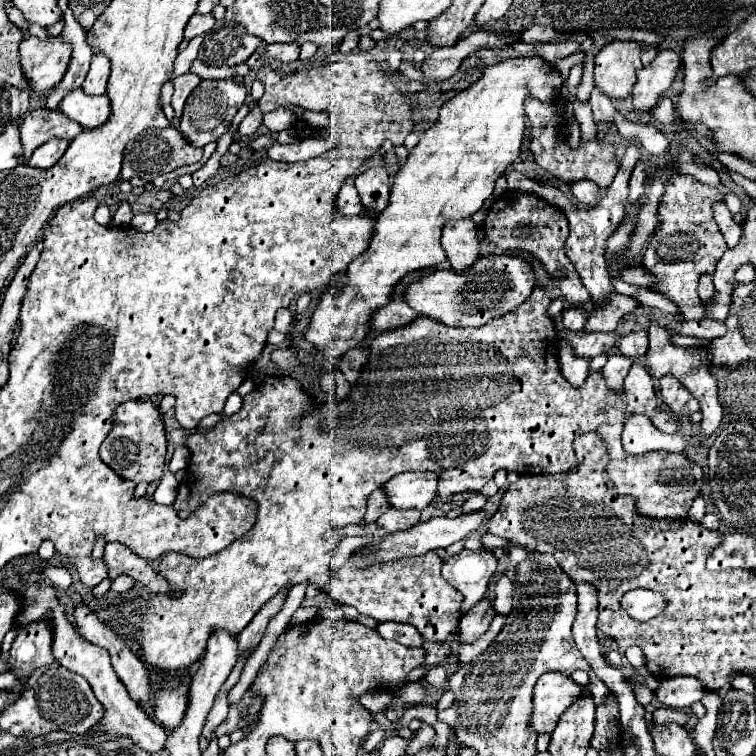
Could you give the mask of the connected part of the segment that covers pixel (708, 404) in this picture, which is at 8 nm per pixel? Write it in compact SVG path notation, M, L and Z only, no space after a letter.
M650 319L650 329L648 329L648 335L650 335L650 349L646 353L646 367L650 371L650 375L654 379L660 379L664 375L674 375L688 391L692 391L692 395L700 401L700 411L704 415L702 423L700 423L700 429L704 431L704 435L712 435L720 421L722 421L722 413L720 413L720 401L716 397L716 379L712 375L712 361L708 359L708 355L704 355L704 351L700 349L686 349L686 347L676 347L670 339L672 339L672 333L660 325L656 319Z

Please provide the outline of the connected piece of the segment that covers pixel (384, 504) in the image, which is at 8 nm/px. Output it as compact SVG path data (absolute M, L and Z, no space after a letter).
M382 489L374 491L374 493L368 497L368 501L366 501L366 513L364 513L362 523L372 523L372 521L376 521L376 519L378 519L384 511L388 511L388 509L390 509L390 505L388 505L388 501L386 501L384 491L382 491Z

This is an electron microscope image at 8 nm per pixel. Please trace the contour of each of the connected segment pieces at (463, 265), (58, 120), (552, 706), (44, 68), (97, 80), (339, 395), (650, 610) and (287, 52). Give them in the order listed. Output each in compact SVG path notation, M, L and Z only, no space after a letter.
M472 219L448 221L442 231L442 247L448 253L452 271L460 273L472 267L480 257L480 241L476 237L476 223Z
M36 109L26 115L26 119L20 125L20 139L24 149L24 163L32 157L34 149L44 145L48 139L74 139L84 127L80 123L68 119L62 111L48 111L48 109Z
M556 673L542 675L534 687L534 713L530 729L536 733L552 733L560 715L580 695L584 695L584 691L572 677Z
M62 35L48 37L46 41L28 37L20 43L20 57L24 75L32 83L30 91L50 91L68 69L70 43Z
M94 55L90 63L90 71L84 79L84 93L88 95L106 95L106 83L108 83L108 71L110 63L106 55Z
M336 370L333 375L336 384L336 401L341 402L349 395L350 384L339 370Z
M632 589L622 597L624 611L636 621L648 621L666 609L664 595L650 589Z
M274 43L274 45L268 45L268 55L282 61L282 63L290 63L290 61L296 61L298 55L300 55L300 45L298 43Z

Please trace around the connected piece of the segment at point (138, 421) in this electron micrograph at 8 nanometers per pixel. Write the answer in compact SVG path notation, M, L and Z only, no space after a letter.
M150 399L128 401L116 407L112 421L112 431L100 447L100 459L122 479L134 483L148 481L150 485L156 483L166 467L166 429L160 407Z

